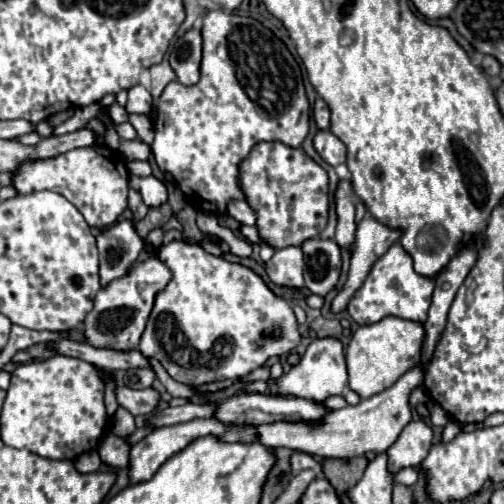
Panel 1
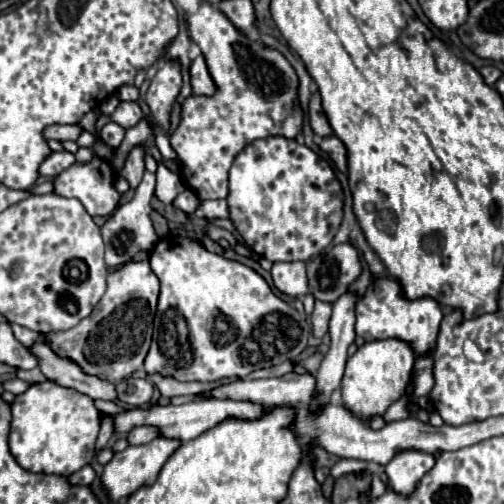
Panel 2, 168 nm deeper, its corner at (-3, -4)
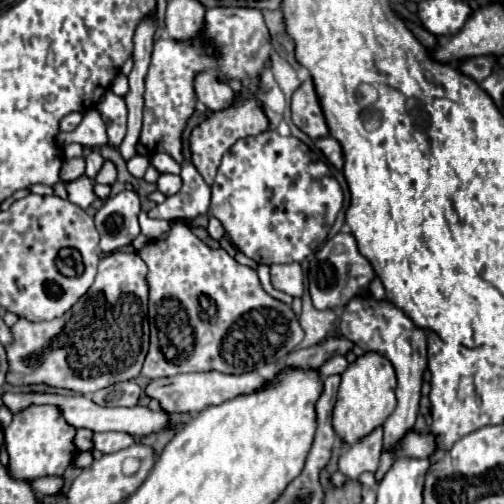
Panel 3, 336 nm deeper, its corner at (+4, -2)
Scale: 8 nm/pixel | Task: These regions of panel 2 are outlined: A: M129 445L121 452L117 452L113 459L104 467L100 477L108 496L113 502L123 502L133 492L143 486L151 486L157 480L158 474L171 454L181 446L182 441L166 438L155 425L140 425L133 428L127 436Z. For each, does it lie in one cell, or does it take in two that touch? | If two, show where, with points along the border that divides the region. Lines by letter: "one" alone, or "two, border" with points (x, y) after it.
A: two, border (161, 435), (147, 443), (129, 445)

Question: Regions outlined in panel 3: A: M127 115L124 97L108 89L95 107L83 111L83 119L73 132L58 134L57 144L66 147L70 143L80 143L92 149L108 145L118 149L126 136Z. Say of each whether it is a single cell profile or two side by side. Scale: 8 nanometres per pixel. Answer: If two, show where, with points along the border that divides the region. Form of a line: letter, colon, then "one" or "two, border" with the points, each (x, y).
A: two, border (94, 107), (105, 123), (107, 144)

